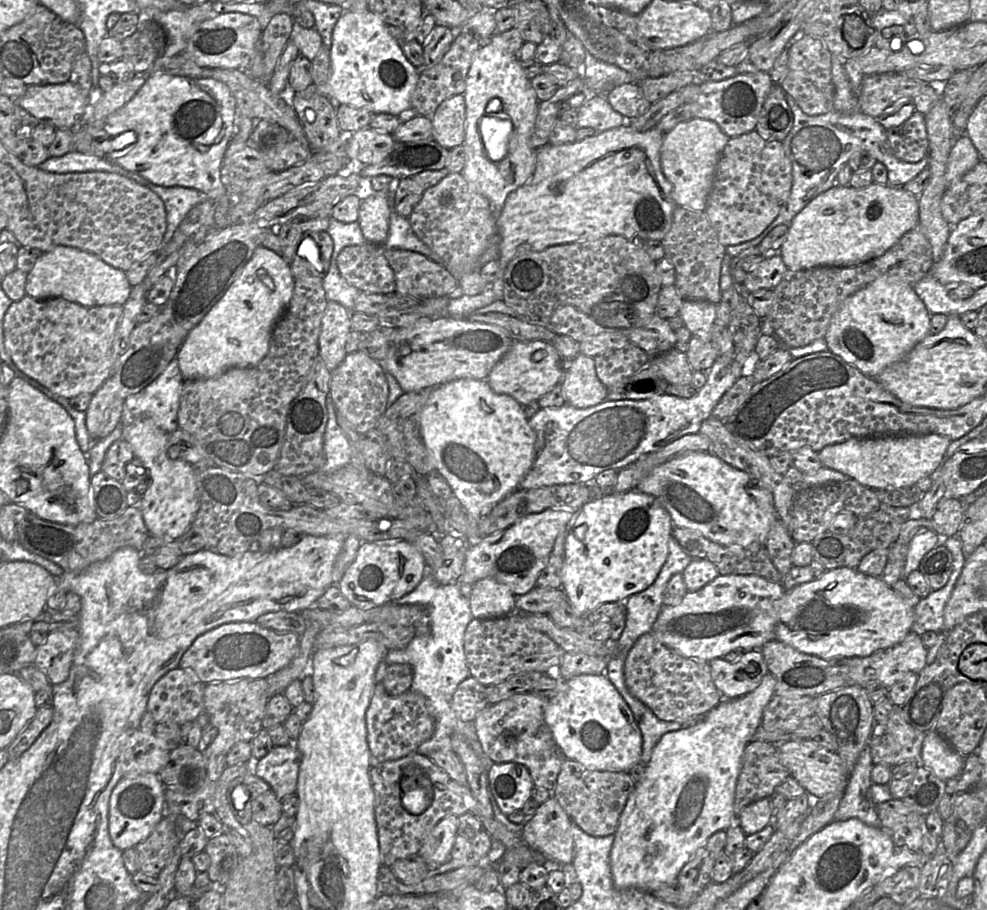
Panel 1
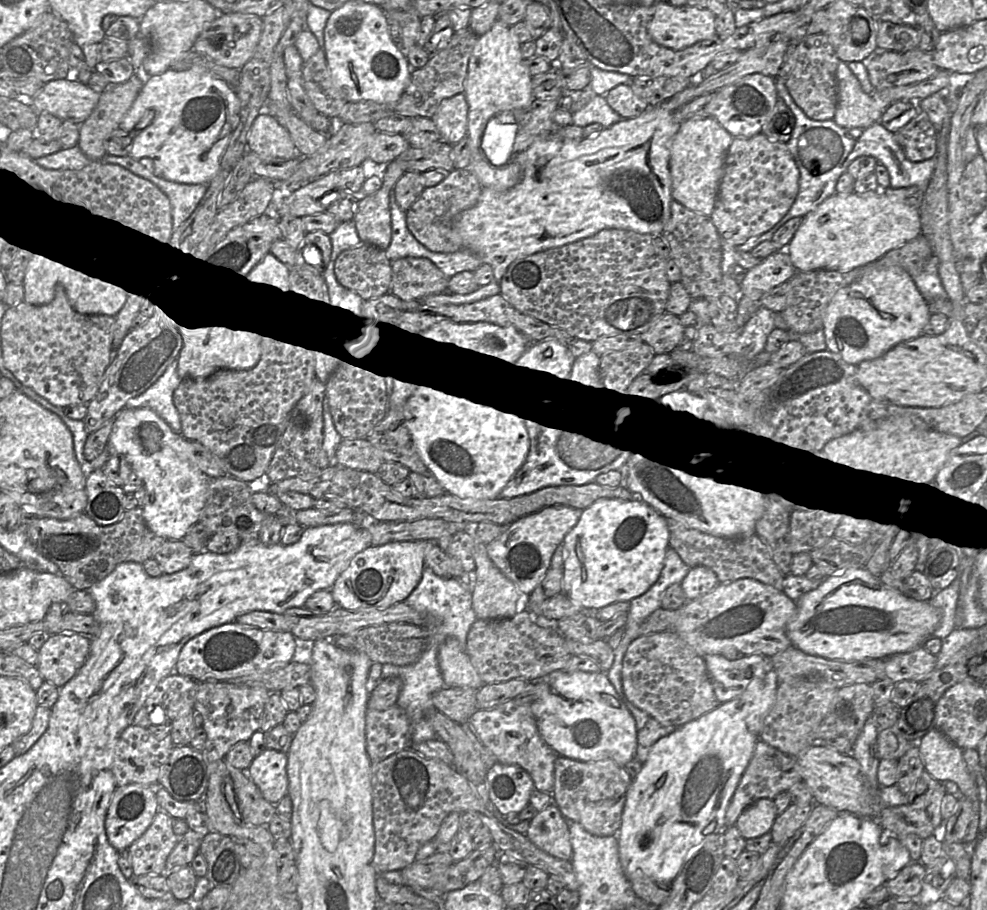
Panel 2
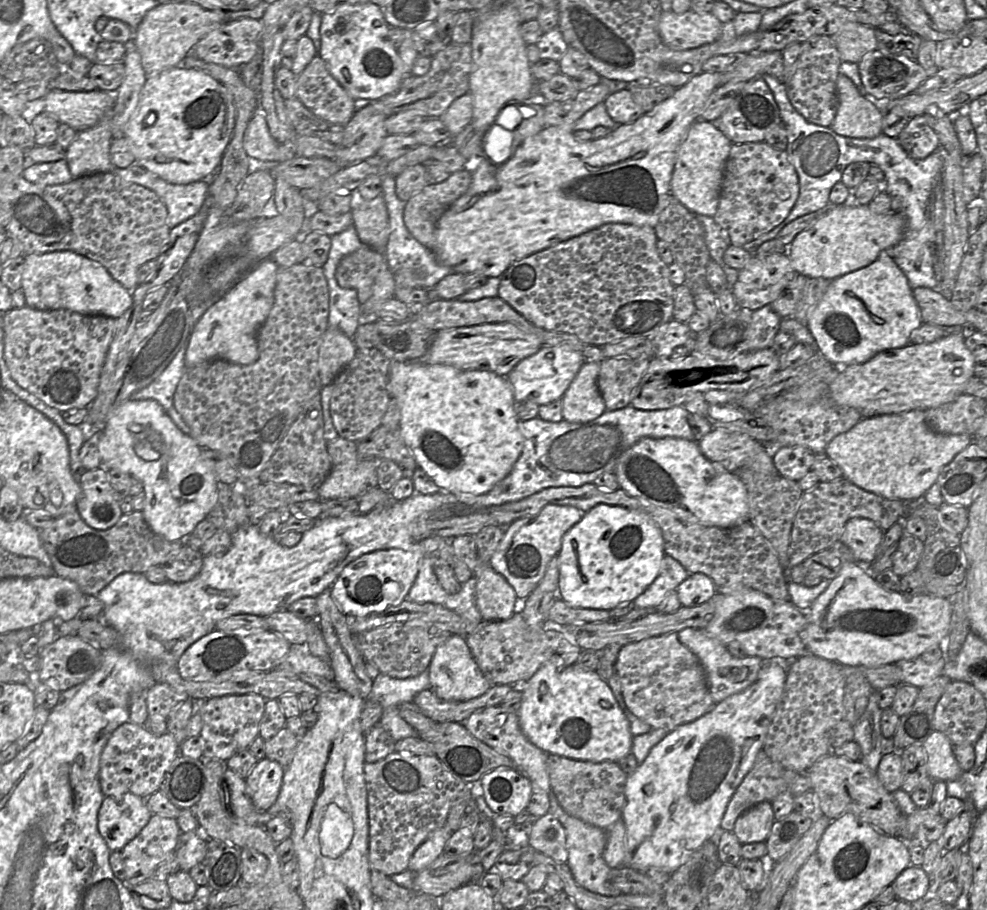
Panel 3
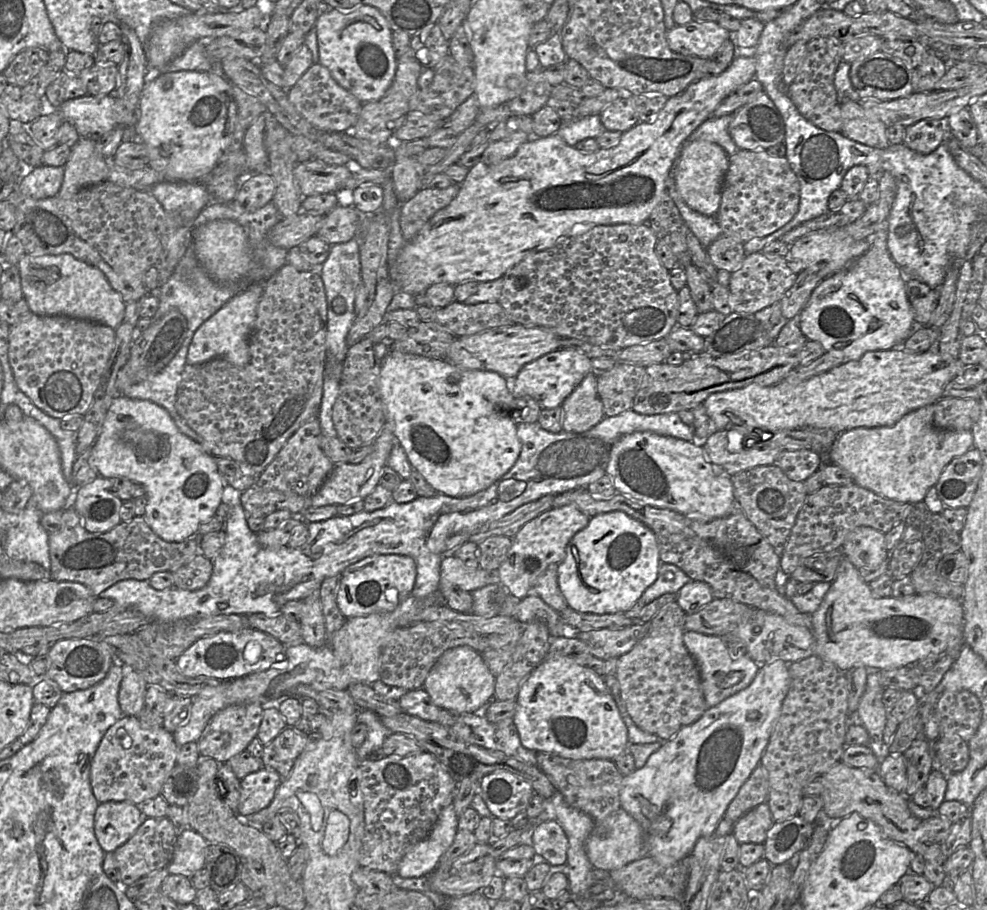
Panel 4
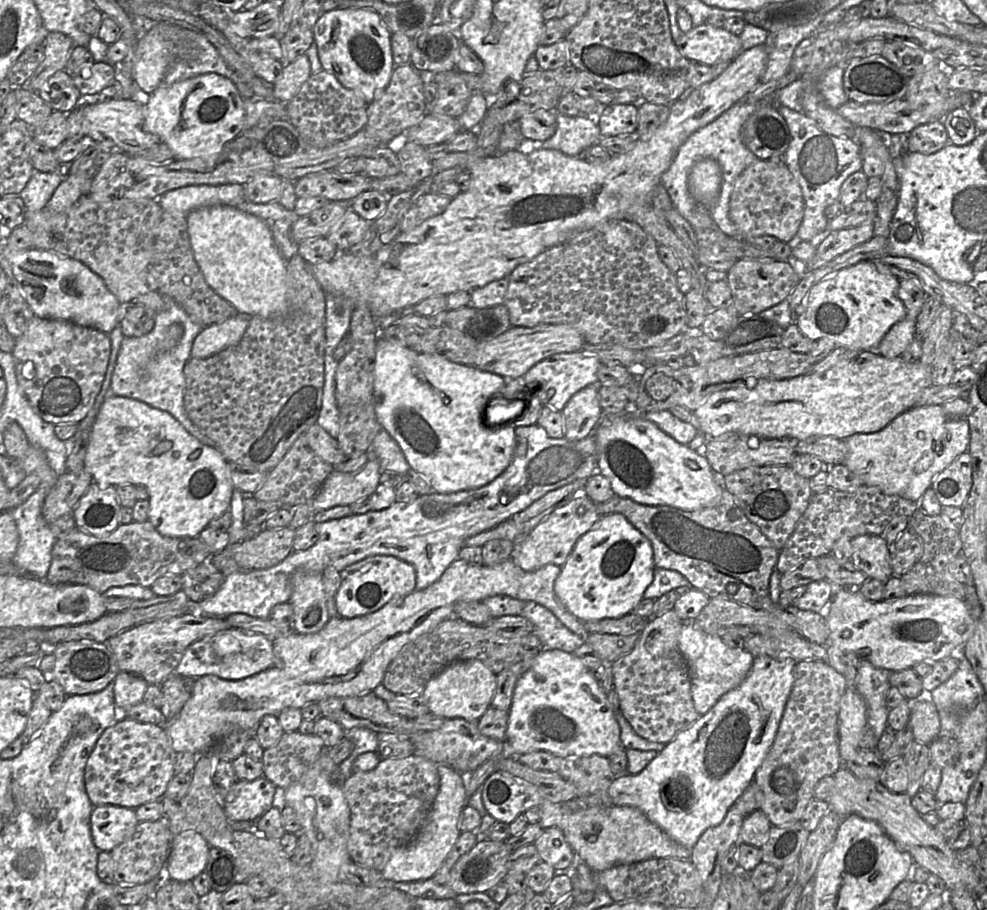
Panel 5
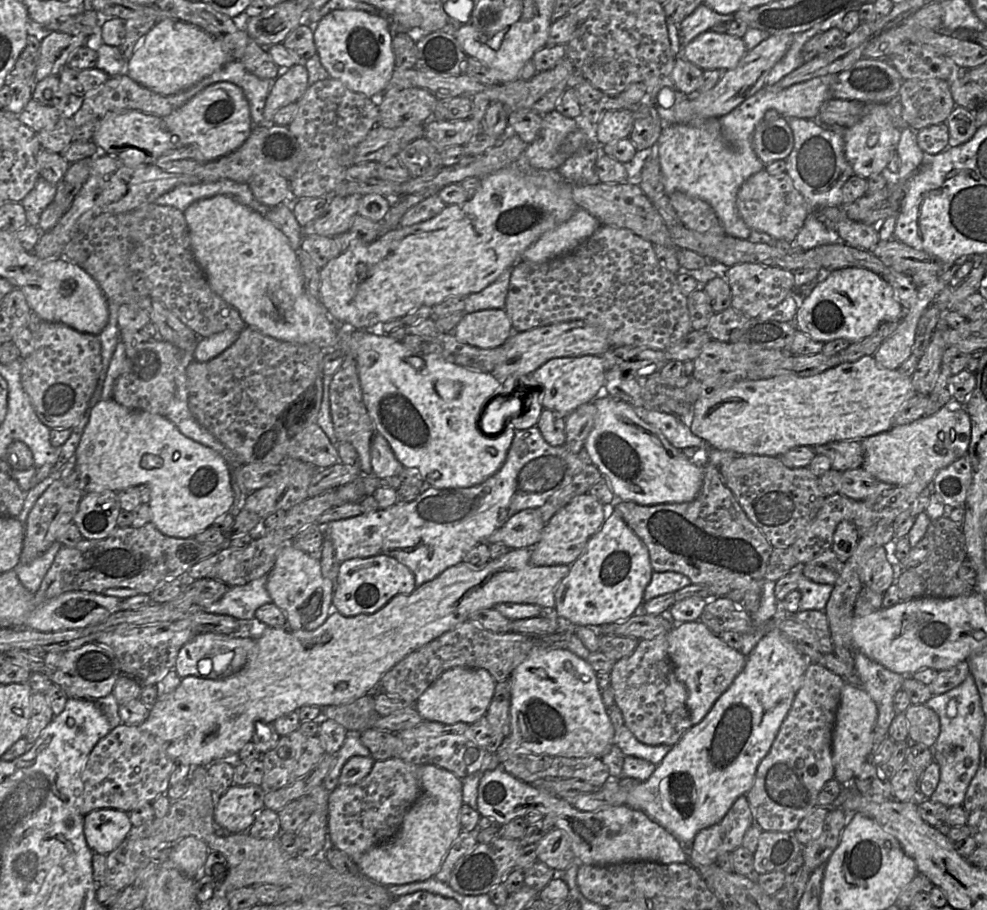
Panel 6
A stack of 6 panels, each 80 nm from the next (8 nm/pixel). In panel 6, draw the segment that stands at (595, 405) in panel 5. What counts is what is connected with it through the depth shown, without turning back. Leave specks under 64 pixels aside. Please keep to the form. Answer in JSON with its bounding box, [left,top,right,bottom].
[565,402,596,454]

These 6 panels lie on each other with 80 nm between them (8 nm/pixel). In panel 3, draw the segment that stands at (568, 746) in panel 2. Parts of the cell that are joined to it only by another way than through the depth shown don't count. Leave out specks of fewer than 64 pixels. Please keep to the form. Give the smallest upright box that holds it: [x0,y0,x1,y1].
[517,664,633,762]

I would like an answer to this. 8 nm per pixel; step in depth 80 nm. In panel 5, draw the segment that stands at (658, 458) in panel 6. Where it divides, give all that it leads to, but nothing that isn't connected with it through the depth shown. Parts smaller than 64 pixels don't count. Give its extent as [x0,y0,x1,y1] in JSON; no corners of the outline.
[594,408,724,511]

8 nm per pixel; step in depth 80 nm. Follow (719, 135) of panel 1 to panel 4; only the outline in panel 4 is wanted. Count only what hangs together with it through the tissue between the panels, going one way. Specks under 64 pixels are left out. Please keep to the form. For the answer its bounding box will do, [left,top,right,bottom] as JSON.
[672,140,729,217]

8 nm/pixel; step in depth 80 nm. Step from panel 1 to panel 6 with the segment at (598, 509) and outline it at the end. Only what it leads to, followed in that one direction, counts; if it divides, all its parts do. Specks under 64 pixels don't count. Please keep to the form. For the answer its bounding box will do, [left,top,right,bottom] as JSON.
[554,508,652,627]

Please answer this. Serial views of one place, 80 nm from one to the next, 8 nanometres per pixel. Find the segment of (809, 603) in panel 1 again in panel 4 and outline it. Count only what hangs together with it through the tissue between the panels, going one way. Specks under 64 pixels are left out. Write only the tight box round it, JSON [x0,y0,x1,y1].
[811,558,964,672]

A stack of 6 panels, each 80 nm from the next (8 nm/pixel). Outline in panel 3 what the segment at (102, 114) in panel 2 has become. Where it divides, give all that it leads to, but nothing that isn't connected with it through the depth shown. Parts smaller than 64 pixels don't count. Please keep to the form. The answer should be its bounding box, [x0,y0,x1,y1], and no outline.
[66,111,112,180]

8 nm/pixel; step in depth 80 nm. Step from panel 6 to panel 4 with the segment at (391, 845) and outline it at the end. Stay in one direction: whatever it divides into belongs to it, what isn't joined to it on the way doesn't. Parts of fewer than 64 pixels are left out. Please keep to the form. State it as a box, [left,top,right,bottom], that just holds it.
[397,803,458,878]

